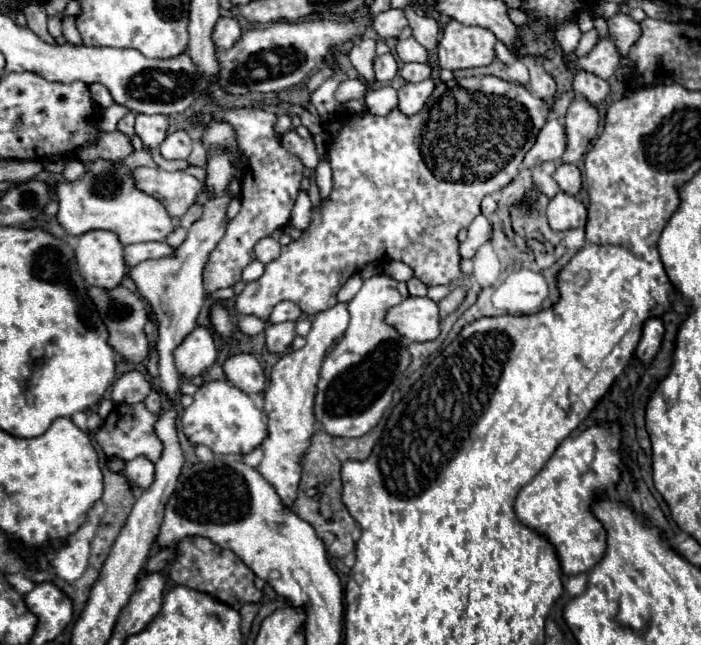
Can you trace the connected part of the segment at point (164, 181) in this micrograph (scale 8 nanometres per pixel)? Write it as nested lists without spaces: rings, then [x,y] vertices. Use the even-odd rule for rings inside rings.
[[[137,168],[133,178],[143,192],[163,202],[173,222],[177,222],[187,208],[195,204],[195,198],[201,190],[201,182],[183,170],[167,172],[161,168]]]

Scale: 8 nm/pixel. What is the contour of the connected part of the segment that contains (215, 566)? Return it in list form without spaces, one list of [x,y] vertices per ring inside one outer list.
[[[187,536],[177,542],[177,556],[169,566],[169,578],[175,584],[205,592],[235,610],[239,610],[247,602],[259,604],[263,598],[261,590],[253,586],[253,572],[241,562],[241,558],[233,550],[219,548],[217,544],[201,536]]]

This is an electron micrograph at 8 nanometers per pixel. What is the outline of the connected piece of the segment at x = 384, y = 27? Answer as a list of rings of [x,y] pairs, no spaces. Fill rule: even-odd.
[[[389,8],[389,10],[381,12],[373,22],[373,30],[383,40],[385,38],[397,38],[405,26],[407,26],[407,18],[405,18],[403,10],[395,10],[395,8]]]

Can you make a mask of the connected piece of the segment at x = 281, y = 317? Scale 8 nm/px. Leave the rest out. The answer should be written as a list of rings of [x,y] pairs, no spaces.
[[[285,300],[285,302],[279,302],[275,308],[273,308],[273,312],[271,312],[271,316],[269,316],[269,322],[271,324],[277,324],[277,322],[287,322],[287,320],[299,320],[301,318],[301,310],[299,310],[299,306],[295,304],[295,302],[289,302],[289,300]]]

